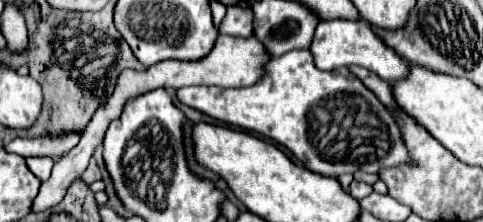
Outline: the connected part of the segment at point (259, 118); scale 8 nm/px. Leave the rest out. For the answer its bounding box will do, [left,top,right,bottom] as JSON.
[177,49,411,177]

